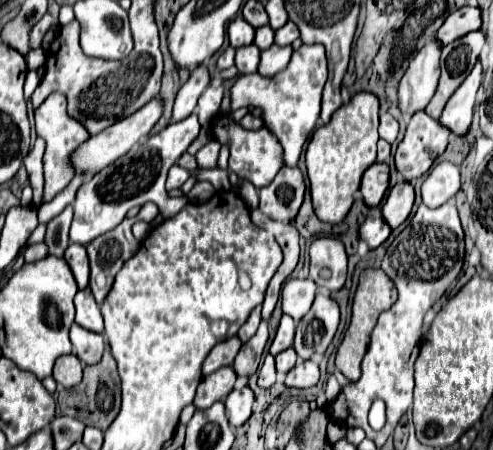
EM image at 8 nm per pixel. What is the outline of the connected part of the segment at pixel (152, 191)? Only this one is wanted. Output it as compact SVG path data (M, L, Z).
M191 113L187 119L179 123L171 123L157 135L151 135L145 143L135 145L127 155L123 155L109 167L95 173L89 181L85 181L79 187L77 199L73 203L75 215L71 225L71 243L77 243L77 245L91 243L95 237L115 229L131 207L145 205L147 201L153 201L155 205L159 205L159 211L165 219L177 215L177 211L181 211L181 207L185 207L185 201L189 203L189 199L167 197L165 179L167 179L169 167L177 163L177 159L187 151L187 147L193 143L197 135L199 135L199 121L197 121L197 115Z

